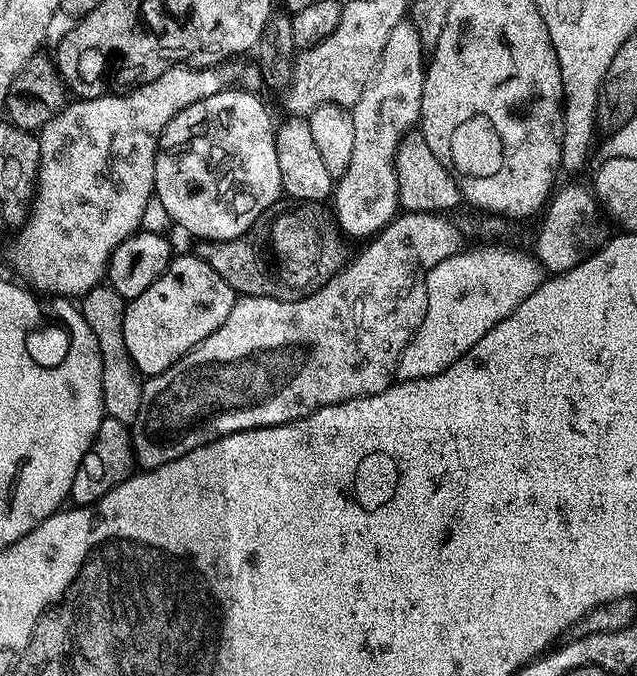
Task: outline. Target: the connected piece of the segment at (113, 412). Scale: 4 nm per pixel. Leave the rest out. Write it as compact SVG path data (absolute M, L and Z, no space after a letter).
M101 282L84 293L78 304L78 311L86 318L90 330L94 330L94 338L98 338L98 350L102 358L102 398L105 413L118 418L118 422L131 426L138 418L138 410L142 406L144 385L140 371L130 358L130 350L126 350L126 338L122 334L125 307L125 300L107 283Z

